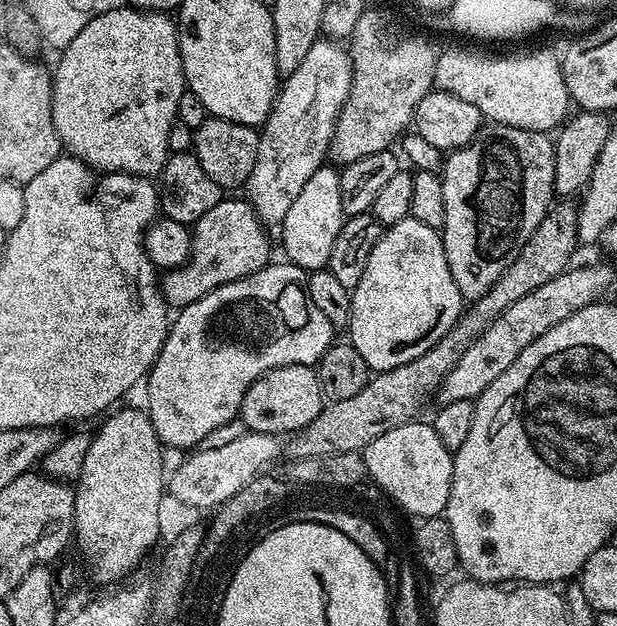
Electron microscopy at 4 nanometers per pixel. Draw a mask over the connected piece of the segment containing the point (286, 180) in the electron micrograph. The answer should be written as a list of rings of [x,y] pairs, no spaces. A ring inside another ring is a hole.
[[[321,38],[314,46],[310,46],[306,58],[302,58],[298,65],[298,70],[294,70],[294,74],[290,74],[283,81],[276,97],[276,105],[272,107],[272,113],[259,129],[258,162],[254,164],[254,170],[246,185],[246,199],[265,225],[279,226],[284,223],[286,210],[290,210],[290,205],[298,198],[302,186],[310,182],[310,174],[321,168],[328,156],[328,147],[336,129],[336,119],[352,85],[352,57],[340,47],[341,45],[331,38]]]

